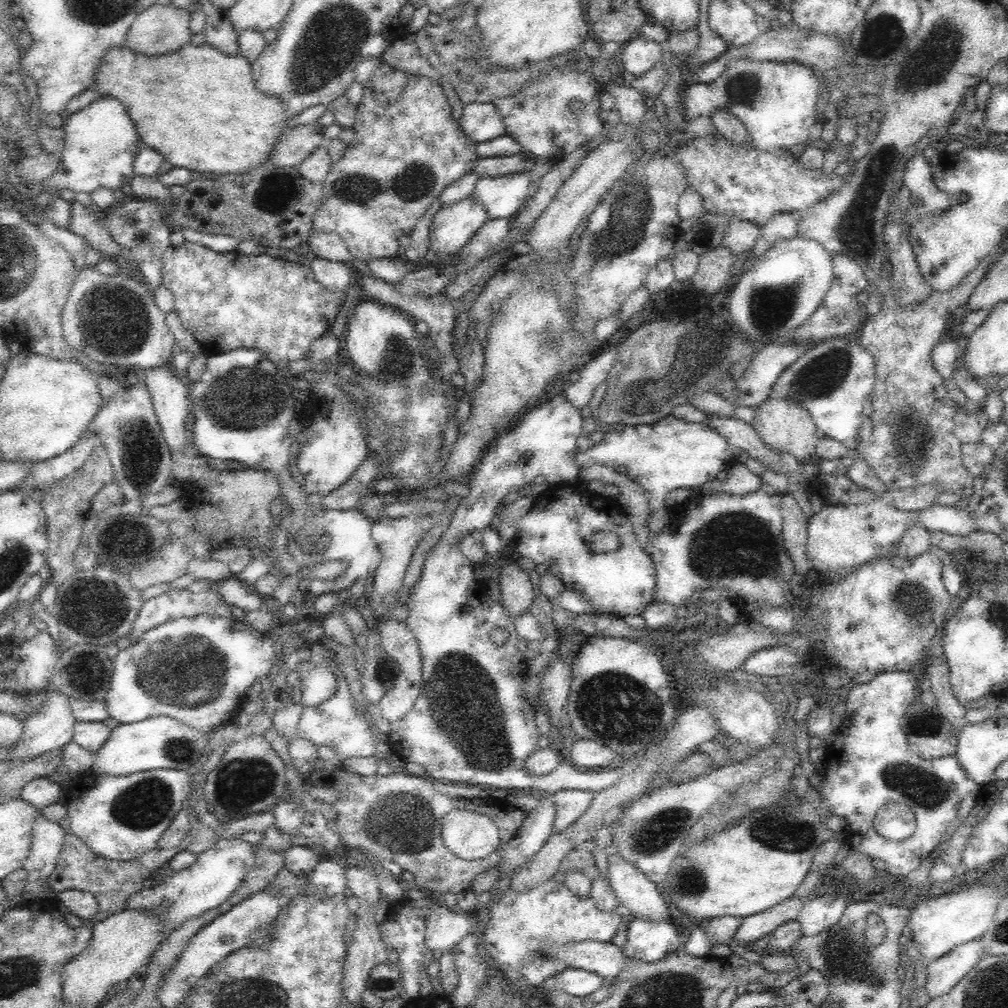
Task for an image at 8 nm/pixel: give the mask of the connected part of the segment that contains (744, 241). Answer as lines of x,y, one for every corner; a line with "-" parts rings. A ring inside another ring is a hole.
732,217
723,232
723,245
729,248
734,256
750,251
758,240
760,229
758,224

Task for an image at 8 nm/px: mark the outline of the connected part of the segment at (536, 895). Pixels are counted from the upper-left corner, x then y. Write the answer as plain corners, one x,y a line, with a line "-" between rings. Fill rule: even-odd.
553,878
534,887
520,895
516,895
511,887
502,899
491,901
490,926
481,935
486,944
485,958
494,963
505,974
511,988
519,992
528,985
521,975
521,964
526,955
546,943
610,942
616,936
621,921
617,911
600,911
590,898
574,896
564,883

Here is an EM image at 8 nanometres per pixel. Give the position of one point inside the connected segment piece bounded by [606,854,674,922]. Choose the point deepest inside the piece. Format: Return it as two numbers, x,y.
633,890

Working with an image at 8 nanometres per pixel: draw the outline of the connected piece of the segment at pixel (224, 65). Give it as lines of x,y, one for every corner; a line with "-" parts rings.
190,42
172,53
154,56
134,52
134,50
128,48
125,44
117,47
110,47
109,49
106,49
101,60
97,62
97,69
95,70
93,79
94,84
92,88
98,93
99,97
107,96
108,98
115,98
122,103
122,106
124,106
129,114
130,120
132,120
136,127
141,145
143,147
154,149
156,152
162,154
165,167
187,168
188,170
199,173
218,175
241,173
245,170
252,169
255,166
266,164
281,130
286,128
286,126
292,125
291,119
287,118
285,115
282,103
277,98
262,93
262,91
258,90
256,85
254,85
254,79
251,75
251,62
249,60
246,60
246,58
239,54
224,54
222,51
216,50
216,48
210,46
206,42
203,45

